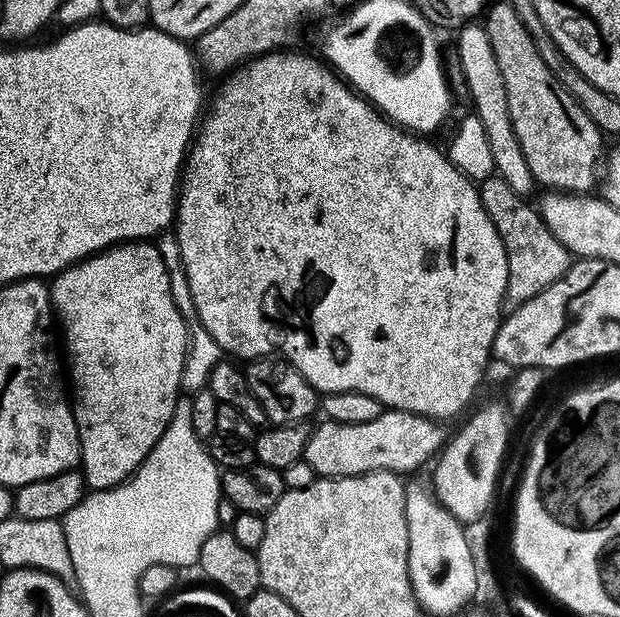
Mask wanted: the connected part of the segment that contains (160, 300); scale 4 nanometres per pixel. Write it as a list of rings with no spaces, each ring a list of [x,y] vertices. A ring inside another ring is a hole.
[[[139,240],[136,242],[124,242],[116,246],[111,246],[108,250],[103,250],[94,254],[90,258],[85,258],[83,262],[77,262],[75,266],[70,266],[53,279],[49,287],[50,301],[57,317],[66,325],[66,346],[70,349],[70,378],[74,381],[74,390],[78,393],[78,406],[73,407],[74,419],[78,422],[78,439],[82,445],[82,457],[80,459],[80,473],[85,485],[91,491],[110,490],[114,486],[119,486],[126,481],[130,475],[135,474],[139,466],[148,456],[148,452],[160,440],[160,436],[168,428],[170,423],[169,414],[174,410],[174,399],[179,397],[180,387],[178,381],[184,368],[184,360],[188,349],[188,322],[182,317],[182,313],[176,308],[172,300],[170,291],[170,274],[165,267],[164,260],[158,251],[157,245],[150,240]],[[162,406],[162,418],[154,418],[158,414],[158,409]]]

